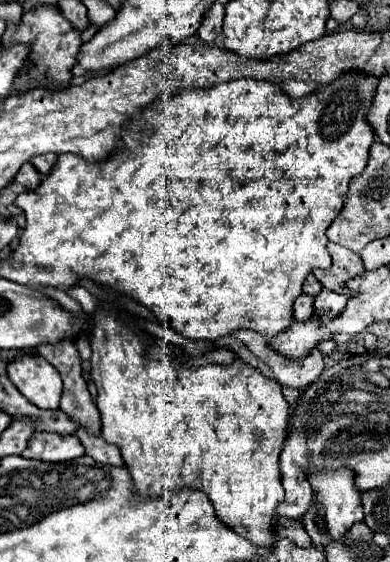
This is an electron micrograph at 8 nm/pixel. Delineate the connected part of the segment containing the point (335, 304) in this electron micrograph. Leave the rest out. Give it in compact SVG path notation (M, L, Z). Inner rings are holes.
M323 289L317 297L315 297L315 313L319 313L323 317L323 321L329 321L337 311L343 311L345 307L345 295Z

